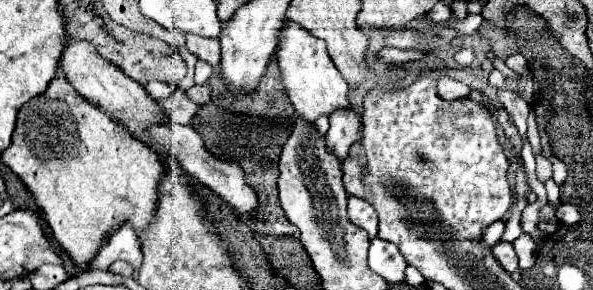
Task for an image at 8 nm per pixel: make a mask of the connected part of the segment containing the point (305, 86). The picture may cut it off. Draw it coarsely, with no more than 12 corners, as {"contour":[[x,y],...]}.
{"contour":[[291,20],[277,62],[297,114],[313,124],[353,108],[325,44]]}

